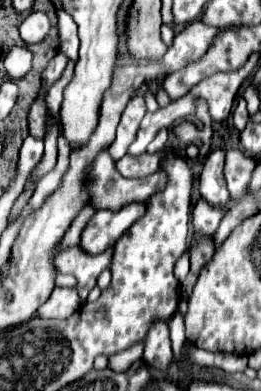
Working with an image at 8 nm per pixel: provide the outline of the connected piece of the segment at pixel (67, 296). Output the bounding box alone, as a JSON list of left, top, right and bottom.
[36,287,80,319]

